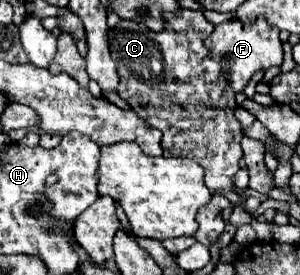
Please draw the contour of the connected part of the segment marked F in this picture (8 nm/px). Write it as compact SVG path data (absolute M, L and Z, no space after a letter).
M264 18L251 25L244 25L240 20L230 20L224 24L214 26L214 32L206 38L206 48L210 50L212 58L218 60L230 76L230 86L234 92L242 92L248 80L258 70L268 70L272 66L282 64L282 42L279 37L280 30L269 26Z

